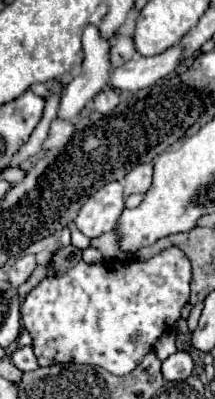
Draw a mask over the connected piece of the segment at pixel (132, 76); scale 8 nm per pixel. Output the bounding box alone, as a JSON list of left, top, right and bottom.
[110,45,184,91]

